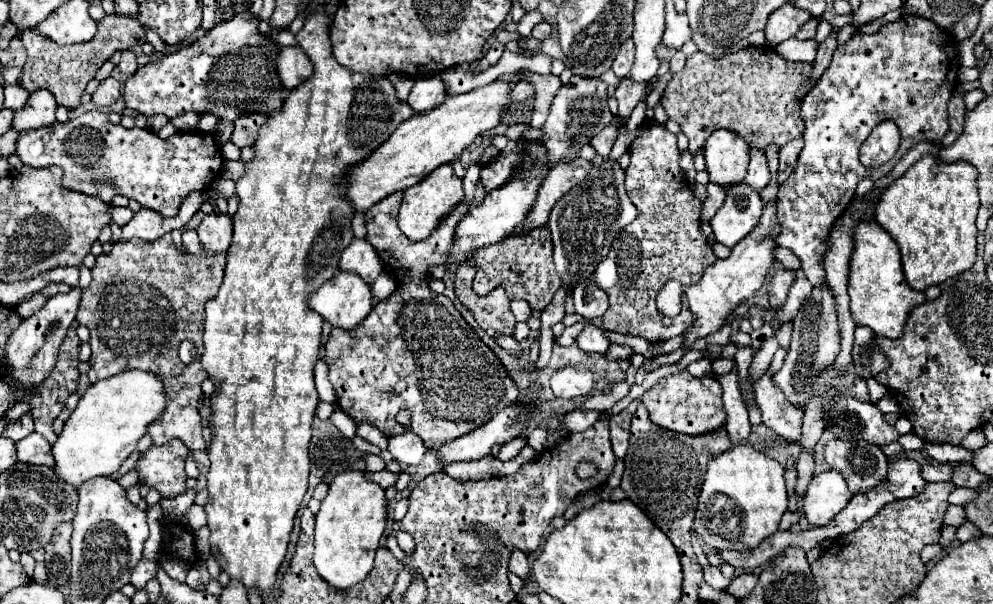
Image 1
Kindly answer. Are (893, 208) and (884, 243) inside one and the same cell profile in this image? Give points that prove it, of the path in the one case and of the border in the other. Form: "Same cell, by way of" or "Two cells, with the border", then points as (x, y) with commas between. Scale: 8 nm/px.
Two cells, with the border (874, 217), (876, 222), (884, 230), (887, 230), (890, 236), (898, 243), (903, 275), (906, 282), (914, 290), (923, 292)

